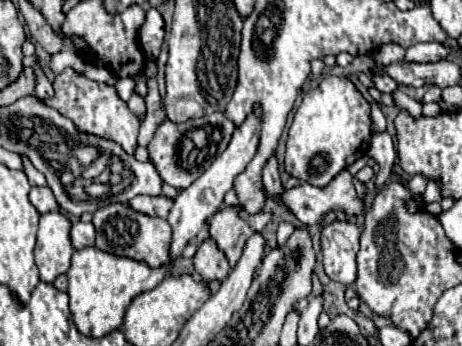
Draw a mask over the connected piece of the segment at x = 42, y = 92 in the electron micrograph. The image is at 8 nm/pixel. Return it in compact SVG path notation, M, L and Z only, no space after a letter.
M34 64L34 74L36 74L36 90L34 90L36 98L40 98L40 100L50 98L50 96L52 96L52 84L50 84L50 80L44 76L40 64Z

